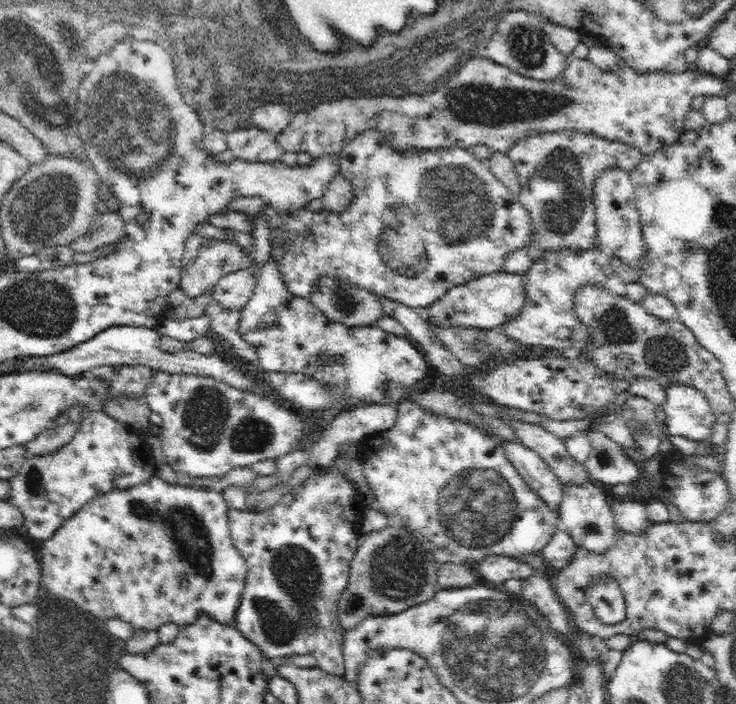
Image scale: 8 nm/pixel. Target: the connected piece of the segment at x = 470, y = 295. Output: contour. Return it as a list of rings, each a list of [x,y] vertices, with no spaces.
[[[496,272],[470,283],[450,289],[436,302],[426,307],[427,322],[435,322],[437,326],[471,326],[490,330],[508,319],[515,317],[525,301],[526,278],[522,275],[510,275]]]

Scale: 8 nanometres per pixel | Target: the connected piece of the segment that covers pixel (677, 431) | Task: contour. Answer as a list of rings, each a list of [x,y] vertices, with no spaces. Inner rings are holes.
[[[678,383],[665,388],[665,424],[670,435],[680,435],[686,440],[707,442],[715,425],[714,412],[706,395],[695,393]]]

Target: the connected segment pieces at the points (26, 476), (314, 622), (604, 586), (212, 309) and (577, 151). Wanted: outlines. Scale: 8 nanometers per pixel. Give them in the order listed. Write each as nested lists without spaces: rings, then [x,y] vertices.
[[[94,409],[86,414],[83,424],[78,428],[78,432],[74,434],[74,438],[70,440],[68,444],[57,448],[54,452],[45,455],[32,455],[28,456],[27,459],[20,465],[17,475],[9,479],[9,493],[7,494],[7,500],[9,500],[14,506],[18,507],[18,510],[23,516],[23,525],[28,534],[32,538],[38,538],[40,540],[49,539],[57,530],[68,520],[72,518],[84,504],[88,504],[91,500],[94,500],[97,496],[118,490],[126,490],[126,488],[133,487],[134,485],[140,484],[141,482],[150,480],[154,476],[154,470],[156,469],[156,463],[151,458],[142,460],[142,454],[140,454],[140,441],[135,439],[135,434],[132,429],[126,426],[124,423],[114,420],[113,417],[105,414],[103,409]]]
[[[332,465],[314,471],[310,478],[306,478],[304,484],[294,488],[292,492],[286,492],[272,508],[264,512],[250,512],[246,510],[232,509],[228,507],[227,515],[230,527],[230,538],[233,545],[241,552],[245,558],[248,570],[245,578],[243,593],[240,604],[236,612],[235,628],[242,633],[250,643],[257,645],[262,655],[275,661],[282,661],[292,655],[310,654],[316,657],[316,665],[323,672],[343,677],[345,675],[345,660],[342,653],[342,642],[344,642],[344,628],[338,623],[338,599],[349,581],[349,564],[353,559],[356,548],[359,545],[361,533],[357,529],[356,512],[354,512],[354,487],[342,473]]]
[[[611,576],[594,580],[586,590],[586,597],[601,622],[612,625],[625,620],[624,595],[619,584]]]
[[[214,298],[208,302],[208,308],[206,308],[206,315],[210,317],[213,335],[220,334],[224,336],[230,342],[234,355],[241,356],[256,364],[258,363],[257,352],[251,344],[245,342],[240,329],[238,329],[240,312],[240,309],[226,309]]]
[[[562,130],[554,134],[546,132],[530,132],[522,142],[515,145],[509,153],[512,165],[519,177],[521,191],[516,195],[518,201],[526,208],[534,223],[534,234],[526,249],[530,251],[532,260],[539,259],[546,251],[562,249],[588,250],[594,247],[596,238],[595,207],[593,202],[593,180],[600,172],[608,168],[618,167],[632,172],[642,160],[642,152],[622,142],[611,142],[594,132],[588,134],[578,130]]]

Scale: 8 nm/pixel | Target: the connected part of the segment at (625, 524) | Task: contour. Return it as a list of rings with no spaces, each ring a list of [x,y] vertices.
[[[612,501],[612,513],[616,526],[623,532],[642,534],[651,522],[646,515],[646,504],[636,501]]]

